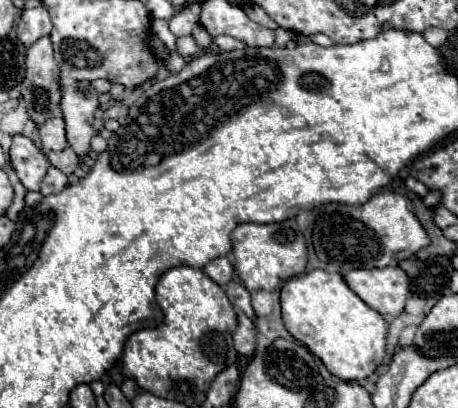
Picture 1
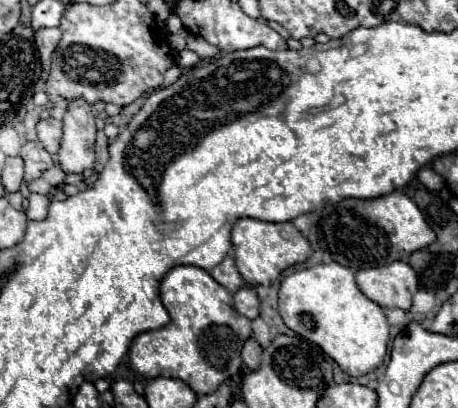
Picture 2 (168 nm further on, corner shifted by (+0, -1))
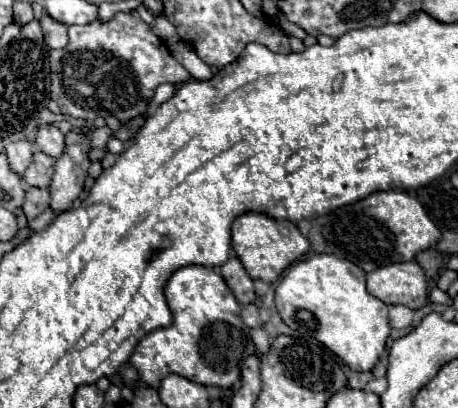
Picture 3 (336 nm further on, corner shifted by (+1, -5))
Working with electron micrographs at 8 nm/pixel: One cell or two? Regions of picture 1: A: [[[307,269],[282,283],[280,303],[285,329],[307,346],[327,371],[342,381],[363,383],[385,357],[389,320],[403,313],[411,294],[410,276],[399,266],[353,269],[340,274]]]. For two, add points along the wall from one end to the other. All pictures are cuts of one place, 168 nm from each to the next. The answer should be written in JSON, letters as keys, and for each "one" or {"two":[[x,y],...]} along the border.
{"A":{"two":[[342,274],[345,283],[364,302],[389,319]]}}

